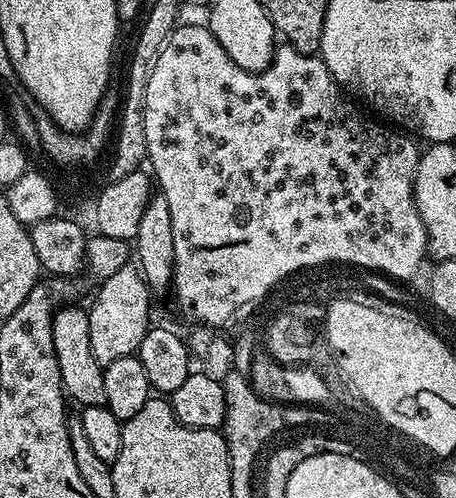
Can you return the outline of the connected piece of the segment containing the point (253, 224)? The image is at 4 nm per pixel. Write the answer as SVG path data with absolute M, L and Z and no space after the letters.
M178 25L173 35L166 40L165 47L152 64L145 89L147 162L148 165L153 165L152 173L160 194L167 196L167 204L171 204L171 232L175 232L171 294L177 297L177 306L190 318L190 323L201 323L212 328L221 328L232 323L229 321L236 310L243 309L248 302L260 303L270 283L289 273L289 270L306 264L338 262L349 268L384 274L386 278L394 280L406 280L405 278L416 276L421 261L426 261L429 249L429 233L425 230L413 199L413 181L419 149L409 139L412 137L408 133L392 125L380 126L379 123L364 118L348 100L350 101L320 56L304 54L288 44L278 45L274 49L273 59L266 70L262 70L260 74L252 74L239 68L239 64L235 64L235 60L231 60L231 56L223 52L223 44L215 40L208 25Z

